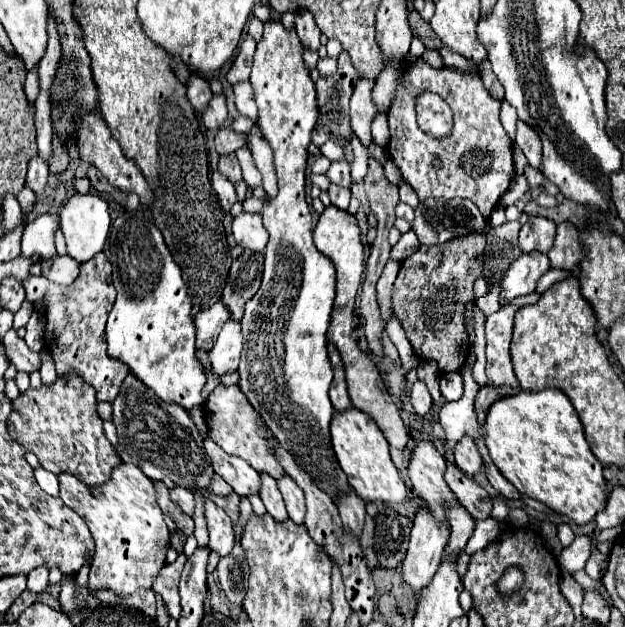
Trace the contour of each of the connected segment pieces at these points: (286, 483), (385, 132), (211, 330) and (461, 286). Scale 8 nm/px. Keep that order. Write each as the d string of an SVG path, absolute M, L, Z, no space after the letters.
M289 475L281 477L277 481L277 487L283 493L283 499L285 499L285 505L287 505L287 511L289 511L289 519L295 521L295 523L303 523L303 517L305 517L305 497L303 497L301 487Z
M379 113L375 119L373 119L373 127L371 127L371 133L373 133L373 141L377 145L387 145L387 139L389 139L389 125L387 125L387 115L385 113Z
M215 303L213 307L201 311L195 317L195 327L197 327L197 349L209 351L223 327L221 319L229 319L229 309L223 303Z
M485 233L463 235L443 245L421 245L399 269L393 285L393 311L405 329L415 353L425 361L435 361L441 373L461 371L469 355L469 335L465 329L465 305L475 301L473 283L483 273Z

